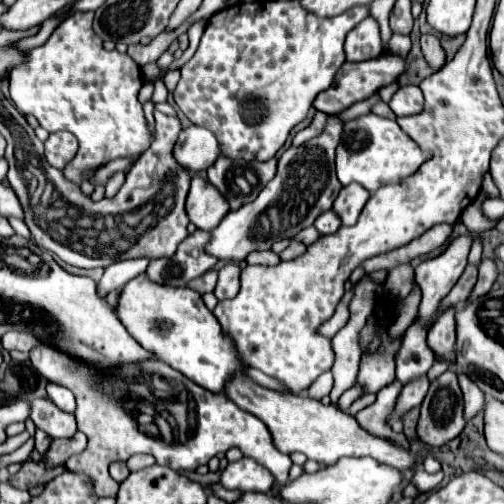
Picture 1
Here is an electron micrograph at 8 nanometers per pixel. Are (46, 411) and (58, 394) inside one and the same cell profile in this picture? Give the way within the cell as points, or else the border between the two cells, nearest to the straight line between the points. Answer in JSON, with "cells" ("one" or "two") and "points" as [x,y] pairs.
{"cells":"two","points":[[48,399],[50,399],[50,401],[53,402],[55,406],[57,406],[57,408],[63,410],[63,412],[74,414]]}

